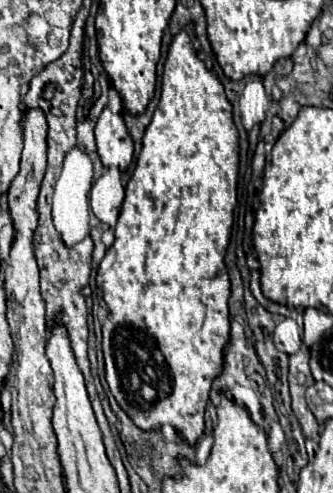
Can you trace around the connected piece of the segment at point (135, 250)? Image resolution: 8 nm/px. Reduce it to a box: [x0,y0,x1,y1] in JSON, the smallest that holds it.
[96,26,239,446]

